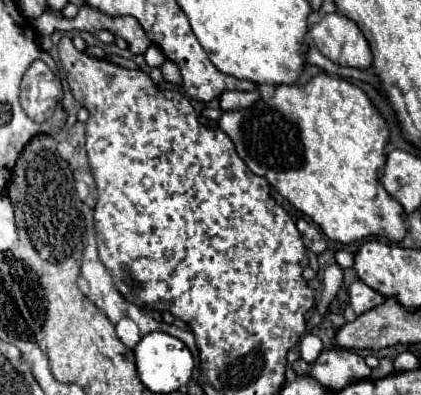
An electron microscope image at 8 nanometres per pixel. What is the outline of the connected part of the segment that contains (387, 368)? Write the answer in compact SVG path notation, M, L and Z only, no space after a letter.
M384 357L384 359L380 359L380 365L370 373L370 377L372 377L372 379L382 379L382 377L392 375L392 373L394 373L392 359L390 359L390 357Z

